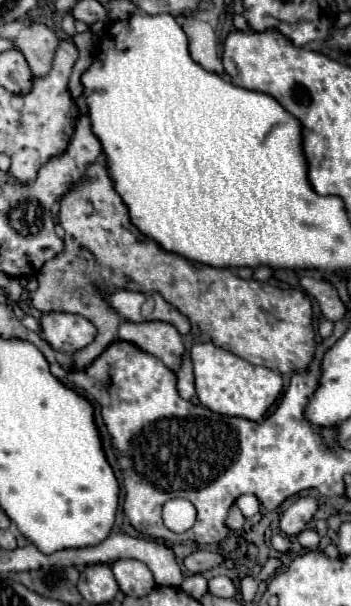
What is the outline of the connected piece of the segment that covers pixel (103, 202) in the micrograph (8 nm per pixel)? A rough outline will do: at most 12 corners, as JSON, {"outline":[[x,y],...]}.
{"outline":[[105,165],[61,197],[65,249],[31,303],[117,341],[105,297],[157,291],[217,347],[279,373],[315,351],[305,291],[163,251]]}

